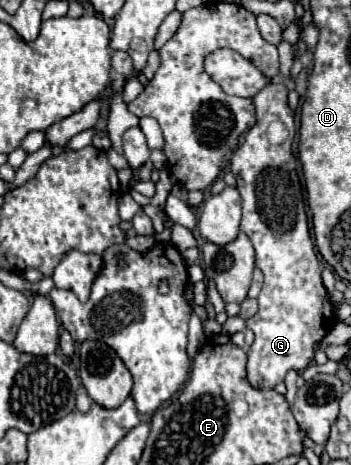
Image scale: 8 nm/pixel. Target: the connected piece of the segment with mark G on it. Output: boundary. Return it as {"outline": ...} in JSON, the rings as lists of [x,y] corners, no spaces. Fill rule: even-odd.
{"outline":[[[269,83],[261,93],[253,97],[257,107],[257,127],[251,127],[245,135],[245,141],[235,149],[231,157],[231,171],[237,177],[237,191],[241,193],[243,219],[241,231],[247,233],[255,247],[255,265],[263,273],[263,287],[259,293],[259,311],[247,319],[247,329],[255,333],[255,341],[247,353],[247,377],[257,389],[273,389],[277,383],[285,379],[285,375],[295,369],[303,371],[309,367],[313,359],[313,347],[319,343],[335,325],[335,309],[329,299],[329,293],[321,279],[321,263],[315,257],[315,245],[309,235],[309,223],[303,203],[303,189],[297,177],[297,163],[291,151],[291,143],[295,137],[295,119],[293,111],[287,103],[287,87],[283,83]],[[273,121],[281,121],[287,129],[287,137],[283,143],[269,141],[269,125]]]}

